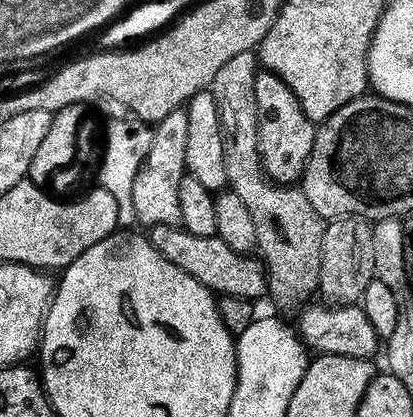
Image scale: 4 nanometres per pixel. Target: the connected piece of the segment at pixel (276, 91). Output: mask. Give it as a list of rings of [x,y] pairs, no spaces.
[[[261,70],[254,84],[257,101],[259,151],[268,177],[282,185],[292,185],[302,179],[312,154],[316,125],[308,120],[292,89],[271,71]]]

